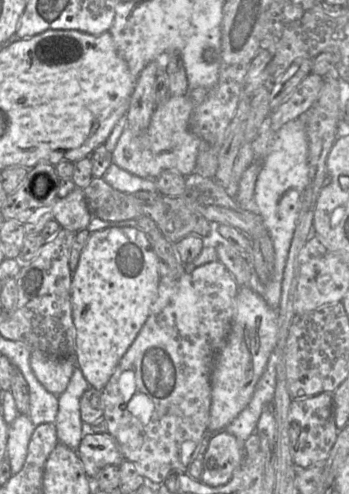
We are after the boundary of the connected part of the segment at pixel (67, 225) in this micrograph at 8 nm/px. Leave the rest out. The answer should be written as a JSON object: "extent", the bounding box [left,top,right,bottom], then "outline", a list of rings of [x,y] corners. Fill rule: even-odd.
{"extent":[51,187,93,232],"outline":[[[78,187],[66,197],[58,198],[51,207],[51,213],[61,228],[73,232],[85,230],[93,217],[88,208],[83,189]]]}

